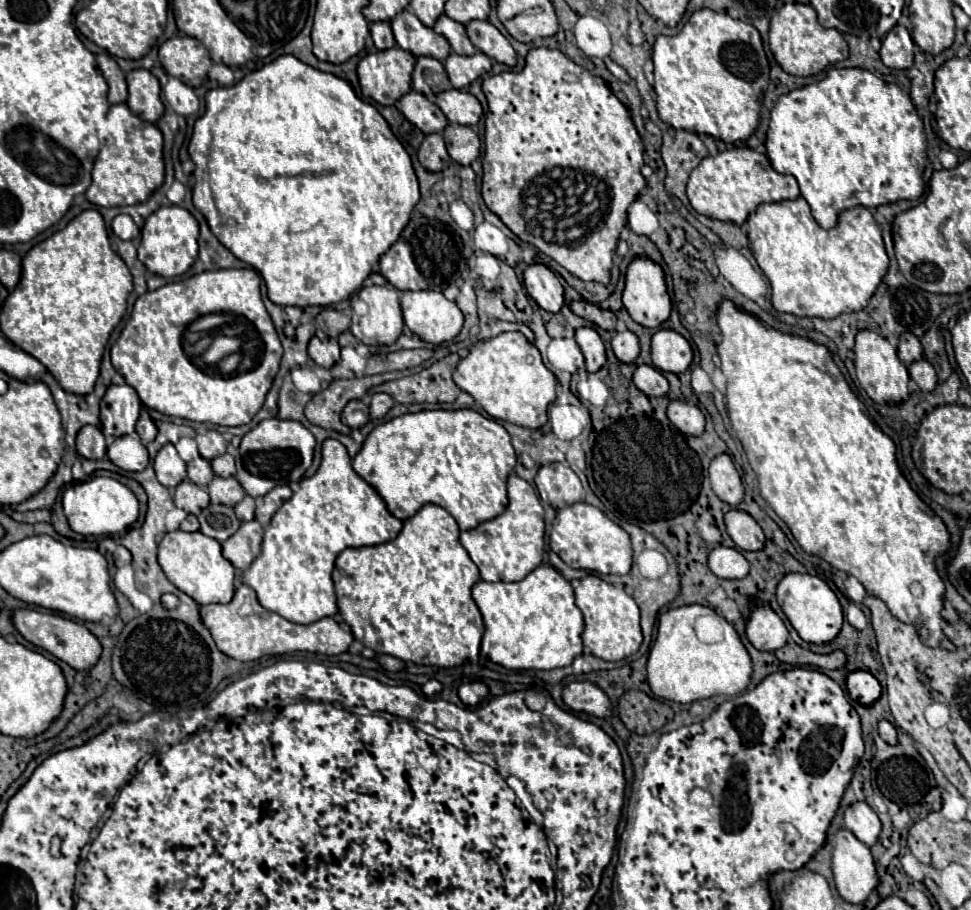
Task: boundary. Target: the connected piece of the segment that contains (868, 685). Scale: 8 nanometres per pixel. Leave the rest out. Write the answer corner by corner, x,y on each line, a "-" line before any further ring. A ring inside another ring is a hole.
866,670
850,672
846,688
850,698
862,706
872,706
880,698
880,692
882,692
880,682

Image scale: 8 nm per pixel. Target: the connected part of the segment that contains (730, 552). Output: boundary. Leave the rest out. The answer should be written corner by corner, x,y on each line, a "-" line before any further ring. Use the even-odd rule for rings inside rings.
718,546
708,554
708,566
718,578
724,578
724,580
746,578
750,568
746,558
738,550
726,548
726,546

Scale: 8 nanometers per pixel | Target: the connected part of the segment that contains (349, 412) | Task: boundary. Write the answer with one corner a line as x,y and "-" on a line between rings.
352,400
342,412
342,422
350,428
360,428
368,422
368,404
364,400

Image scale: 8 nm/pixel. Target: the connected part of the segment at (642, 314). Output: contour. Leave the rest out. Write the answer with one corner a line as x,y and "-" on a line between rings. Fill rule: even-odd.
636,258
626,272
622,302
634,322
646,328
658,328
668,320
672,302
666,290
664,272
646,258

